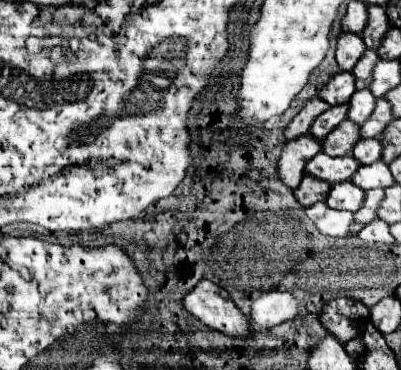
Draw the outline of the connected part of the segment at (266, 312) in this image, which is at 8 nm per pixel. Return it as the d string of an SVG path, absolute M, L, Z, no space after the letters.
M271 291L257 297L251 305L251 321L259 329L271 329L283 321L295 319L299 313L299 301L291 293Z

